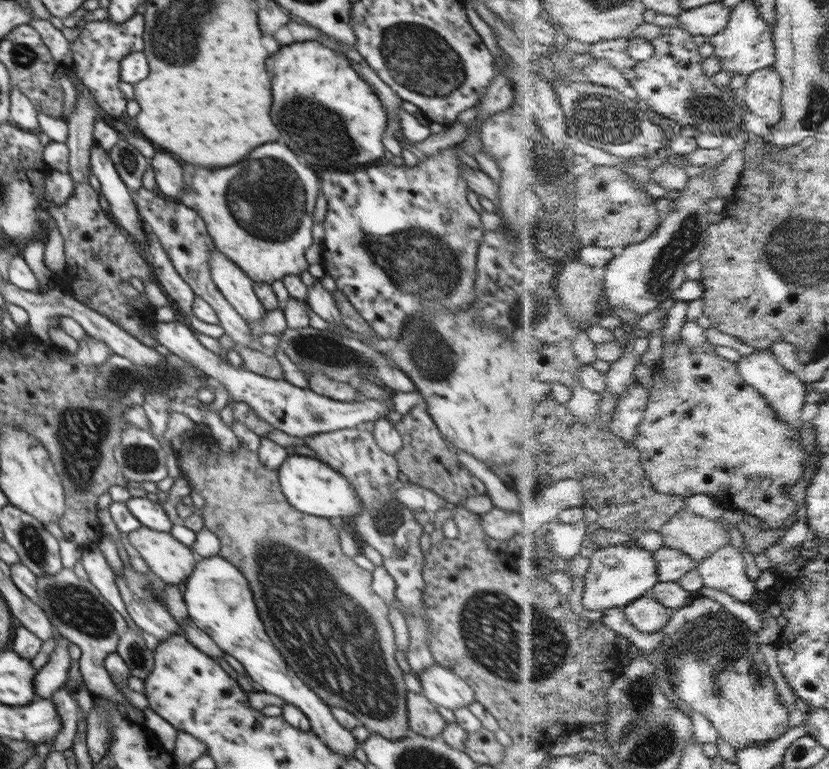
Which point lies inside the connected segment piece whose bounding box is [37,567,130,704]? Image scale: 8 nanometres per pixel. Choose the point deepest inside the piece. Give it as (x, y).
(76, 609)

